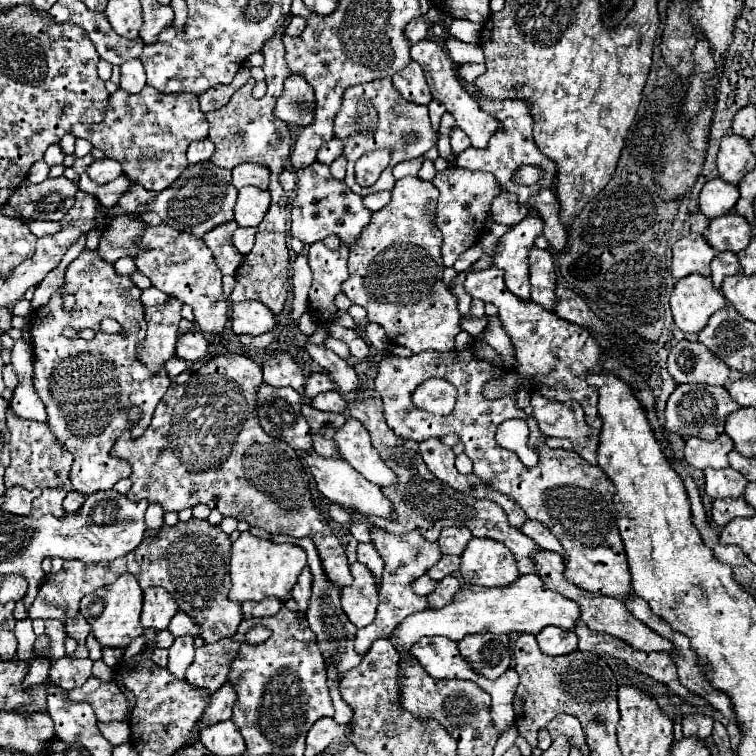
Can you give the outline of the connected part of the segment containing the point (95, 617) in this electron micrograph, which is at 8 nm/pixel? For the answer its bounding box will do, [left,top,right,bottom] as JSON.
[80,572,142,648]

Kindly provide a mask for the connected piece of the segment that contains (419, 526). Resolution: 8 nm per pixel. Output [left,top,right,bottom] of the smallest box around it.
[348,390,540,574]

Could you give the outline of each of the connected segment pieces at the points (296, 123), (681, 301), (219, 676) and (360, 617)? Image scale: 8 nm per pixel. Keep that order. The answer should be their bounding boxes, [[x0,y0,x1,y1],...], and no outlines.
[[274,74,316,128],[670,274,726,334],[186,638,238,694],[342,562,378,628]]

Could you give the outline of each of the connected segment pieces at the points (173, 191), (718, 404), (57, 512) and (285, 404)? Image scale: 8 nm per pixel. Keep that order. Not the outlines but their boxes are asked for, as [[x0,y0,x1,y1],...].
[[132,164,238,238],[666,384,740,440],[4,407,72,518],[256,382,312,452]]

